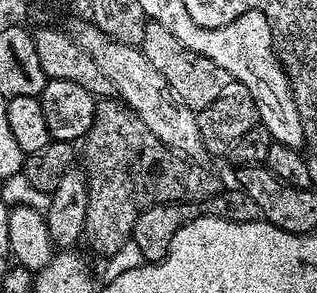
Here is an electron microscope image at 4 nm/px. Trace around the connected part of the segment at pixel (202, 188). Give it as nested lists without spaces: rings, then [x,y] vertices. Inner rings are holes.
[[[101,98],[97,100],[95,118],[91,122],[91,130],[83,141],[85,147],[85,164],[83,171],[85,180],[89,184],[89,197],[87,198],[87,218],[85,219],[84,239],[101,255],[108,258],[120,251],[133,234],[133,227],[148,208],[160,204],[192,204],[206,200],[216,192],[222,191],[223,183],[217,176],[209,172],[200,172],[192,159],[173,152],[129,108],[125,107],[117,98]]]

